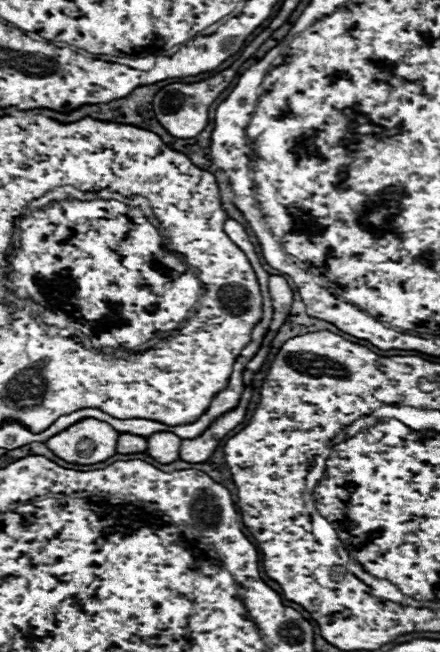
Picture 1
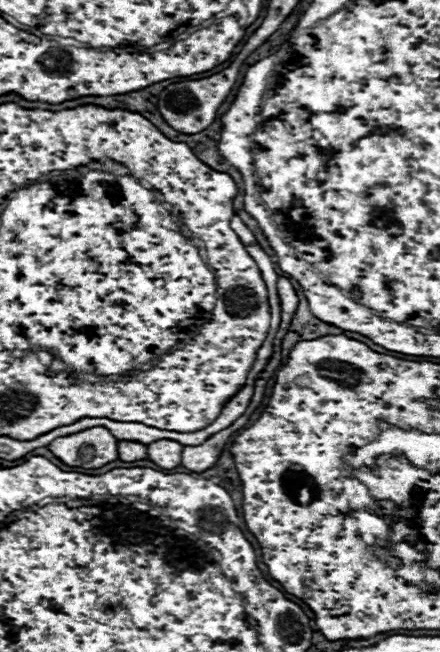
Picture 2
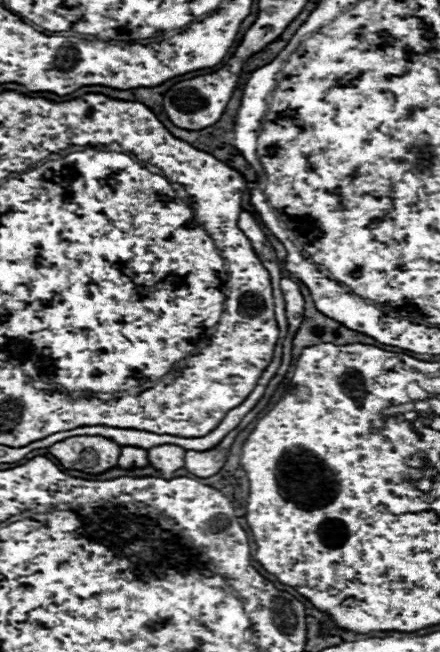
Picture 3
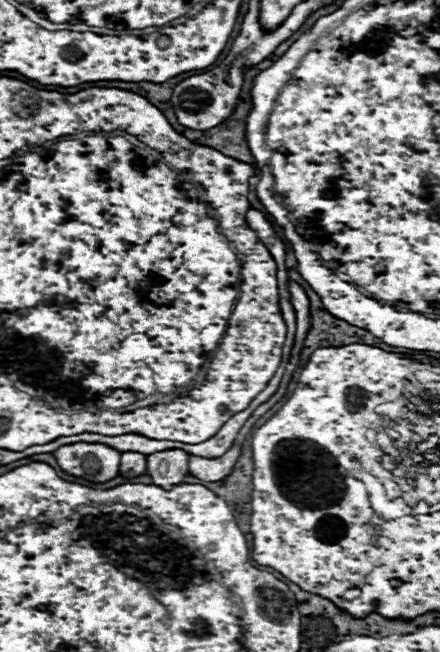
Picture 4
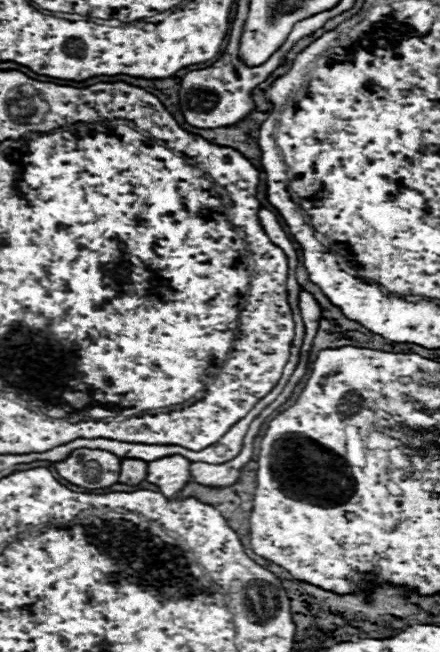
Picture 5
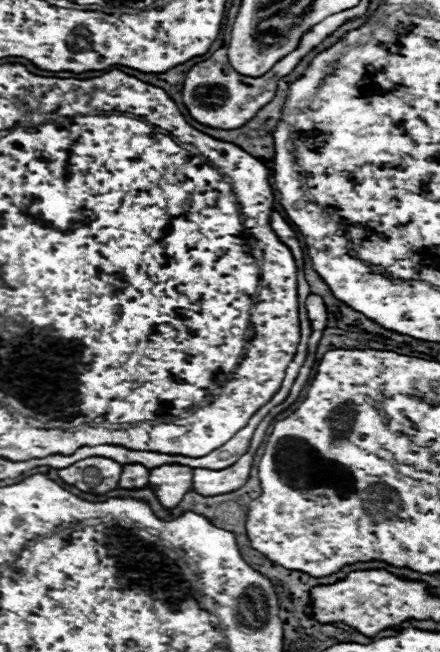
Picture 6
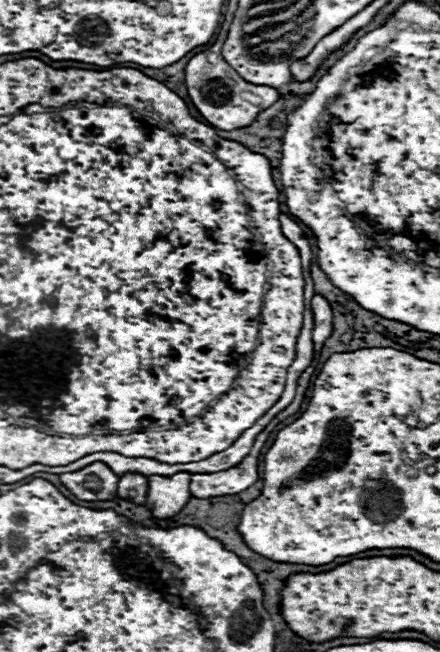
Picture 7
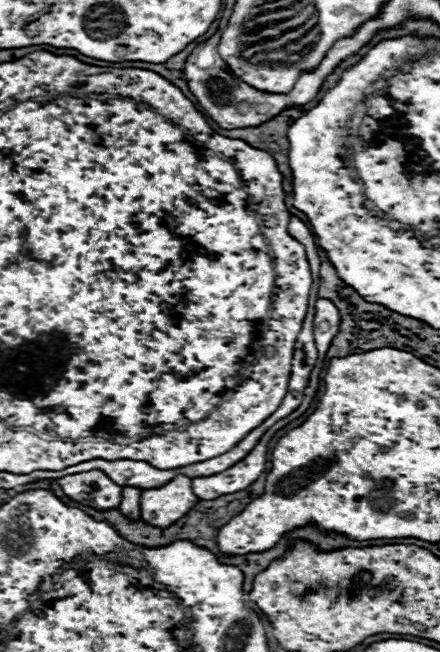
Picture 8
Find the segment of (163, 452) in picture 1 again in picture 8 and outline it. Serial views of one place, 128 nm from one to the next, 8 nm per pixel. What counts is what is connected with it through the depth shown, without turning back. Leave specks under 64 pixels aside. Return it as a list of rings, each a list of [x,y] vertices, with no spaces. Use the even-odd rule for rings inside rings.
[[[176,476],[160,488],[142,492],[140,496],[140,516],[144,522],[156,528],[168,528],[186,516],[198,498],[192,492],[192,478]]]

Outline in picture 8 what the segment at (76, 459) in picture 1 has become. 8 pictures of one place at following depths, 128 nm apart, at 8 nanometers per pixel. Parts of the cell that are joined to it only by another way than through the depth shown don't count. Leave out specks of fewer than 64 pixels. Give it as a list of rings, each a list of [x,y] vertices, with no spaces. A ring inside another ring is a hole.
[[[82,472],[64,476],[58,480],[64,494],[76,502],[90,502],[98,510],[118,508],[122,500],[122,488],[112,484],[104,472]]]

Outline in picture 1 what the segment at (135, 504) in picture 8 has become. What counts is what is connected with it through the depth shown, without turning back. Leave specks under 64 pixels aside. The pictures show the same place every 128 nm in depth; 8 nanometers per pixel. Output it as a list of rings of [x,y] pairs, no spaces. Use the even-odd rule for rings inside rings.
[[[118,436],[116,450],[120,454],[138,454],[146,452],[146,440],[142,436]]]

